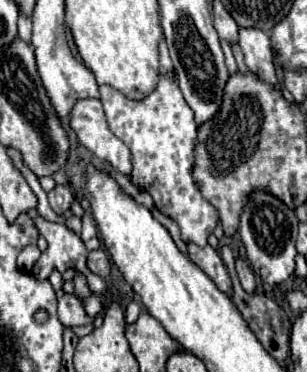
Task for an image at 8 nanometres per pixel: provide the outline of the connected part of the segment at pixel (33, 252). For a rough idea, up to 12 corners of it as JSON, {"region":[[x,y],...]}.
{"region":[[36,245],[25,247],[18,267],[30,272],[42,252]]}

